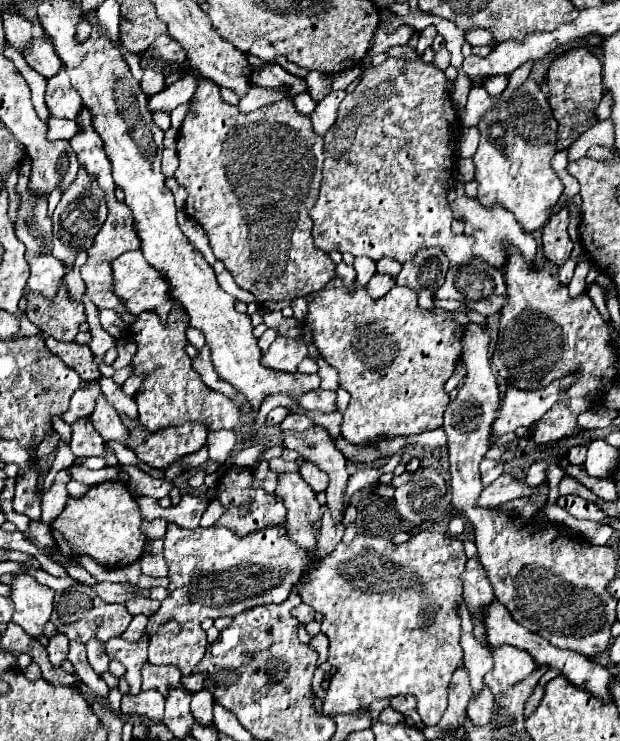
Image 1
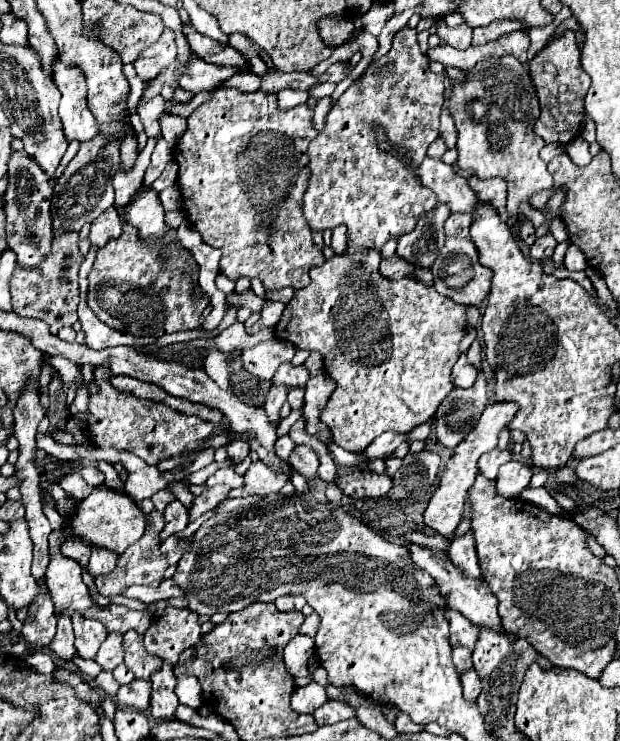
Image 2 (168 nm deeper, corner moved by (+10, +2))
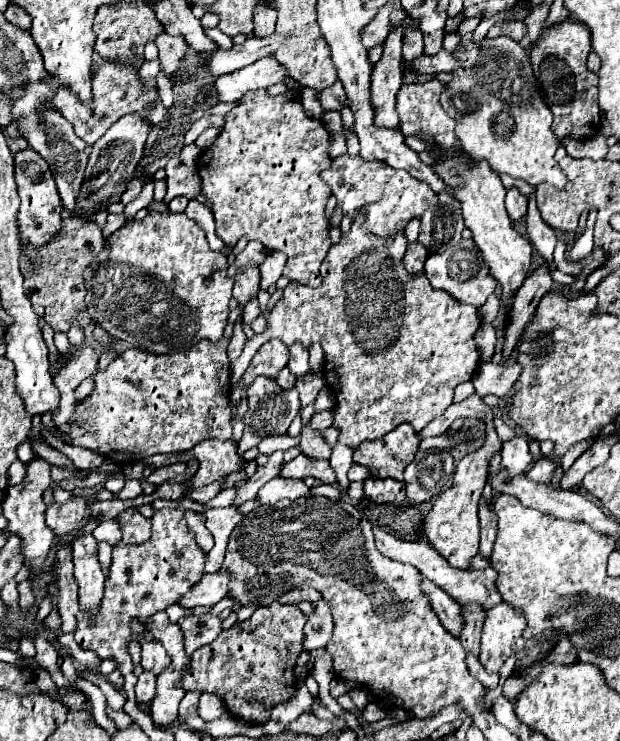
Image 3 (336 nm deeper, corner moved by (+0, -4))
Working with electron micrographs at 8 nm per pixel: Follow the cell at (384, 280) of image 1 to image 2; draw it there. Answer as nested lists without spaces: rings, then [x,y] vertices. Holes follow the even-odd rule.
[[[396,254],[382,260],[380,272],[382,272],[382,276],[386,276],[386,278],[390,278],[390,280],[400,280],[400,278],[404,278],[404,276],[410,274],[410,276],[422,278],[422,282],[426,282],[426,284],[432,284],[432,272],[430,272],[430,270],[418,268],[418,266],[402,260],[402,258],[396,256]]]

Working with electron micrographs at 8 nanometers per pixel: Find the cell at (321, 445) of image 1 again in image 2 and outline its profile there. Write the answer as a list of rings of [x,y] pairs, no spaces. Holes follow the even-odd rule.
[[[272,384],[270,390],[268,390],[266,396],[264,396],[264,410],[266,410],[266,414],[270,416],[270,420],[274,420],[276,424],[280,422],[278,412],[280,412],[282,404],[286,402],[286,394],[288,394],[286,386],[276,386],[276,384]]]

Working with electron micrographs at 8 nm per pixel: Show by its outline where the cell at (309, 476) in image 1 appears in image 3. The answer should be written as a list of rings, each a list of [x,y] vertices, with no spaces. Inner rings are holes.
[[[310,426],[302,428],[302,442],[300,442],[300,450],[304,456],[314,458],[314,460],[328,460],[332,454],[332,448],[326,444],[326,440],[318,434],[318,430],[312,430]]]

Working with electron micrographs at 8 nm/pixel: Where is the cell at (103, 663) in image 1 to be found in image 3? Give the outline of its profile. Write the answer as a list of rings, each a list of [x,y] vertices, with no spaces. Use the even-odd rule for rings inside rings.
[[[88,536],[76,538],[74,546],[74,578],[78,582],[78,596],[80,596],[80,610],[96,610],[100,606],[100,598],[104,596],[104,574],[100,570],[98,554],[96,554],[96,540]]]

